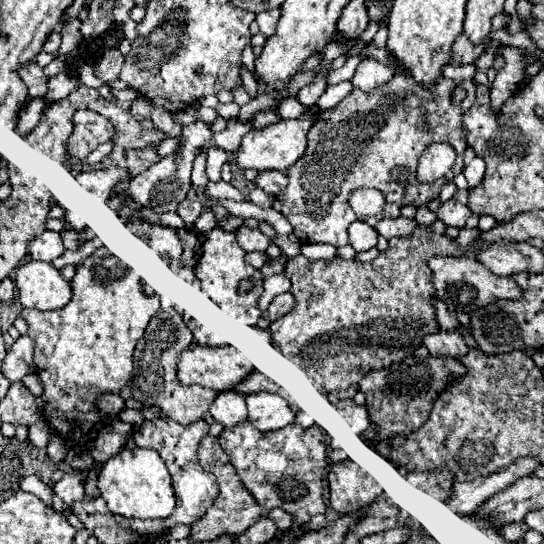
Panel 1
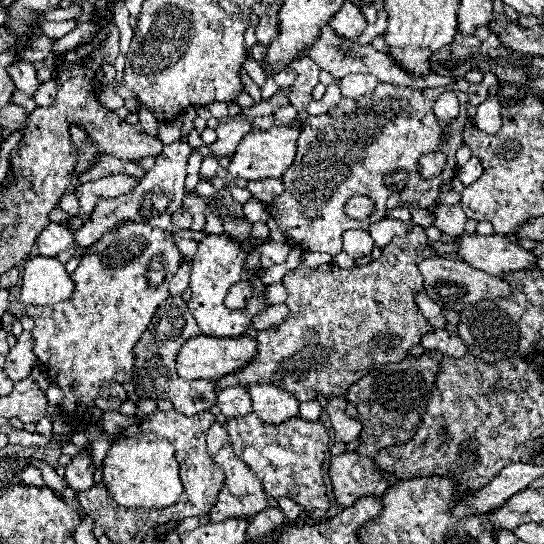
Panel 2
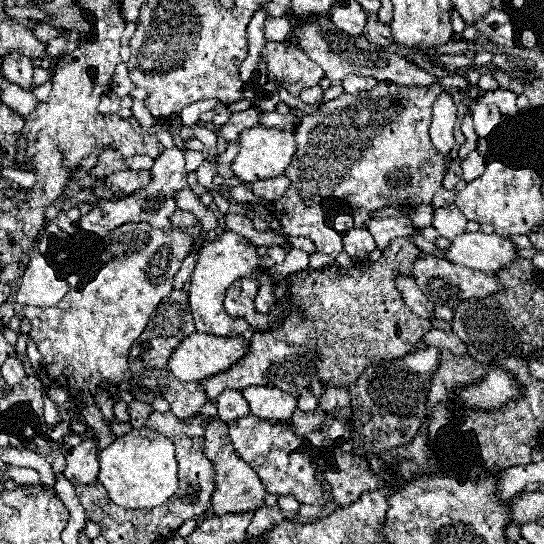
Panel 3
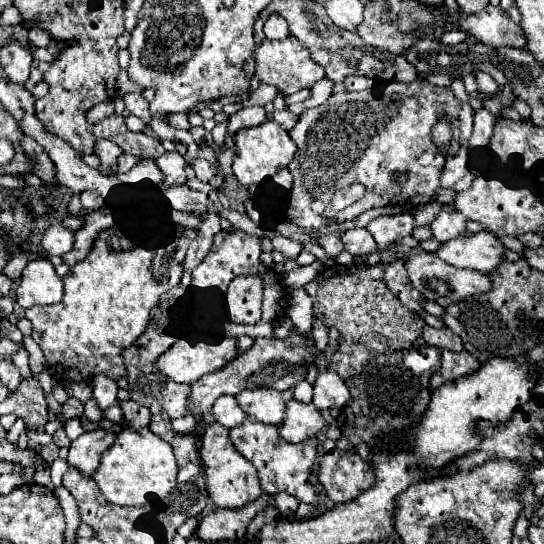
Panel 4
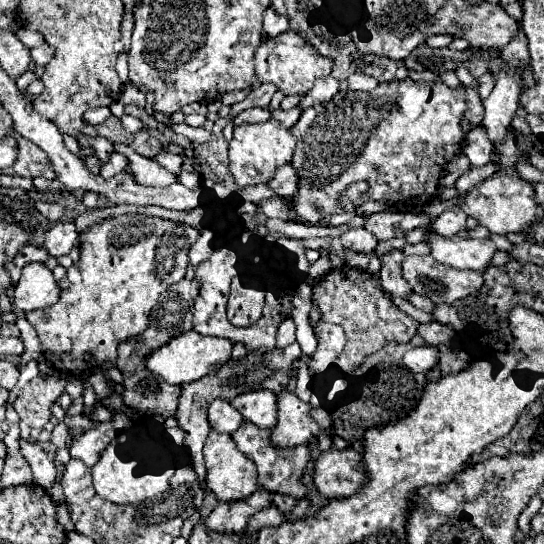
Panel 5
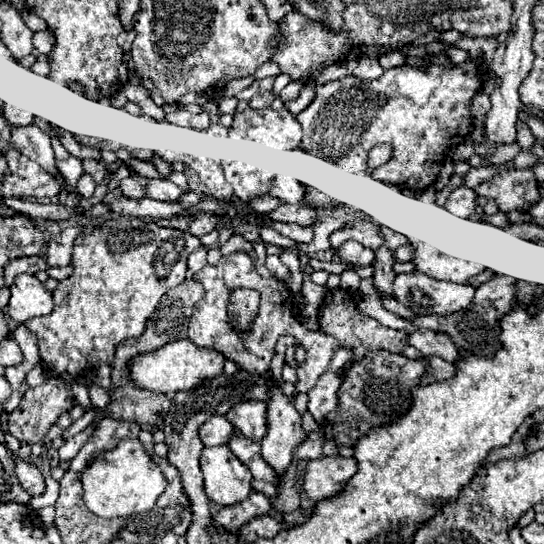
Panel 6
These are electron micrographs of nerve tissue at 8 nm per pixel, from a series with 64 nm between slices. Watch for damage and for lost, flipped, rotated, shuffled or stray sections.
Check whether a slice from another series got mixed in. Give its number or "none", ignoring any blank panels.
none

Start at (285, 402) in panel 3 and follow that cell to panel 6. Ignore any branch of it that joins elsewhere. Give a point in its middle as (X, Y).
(249, 417)

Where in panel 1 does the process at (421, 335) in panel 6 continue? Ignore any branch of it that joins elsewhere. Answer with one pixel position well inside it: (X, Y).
(446, 344)

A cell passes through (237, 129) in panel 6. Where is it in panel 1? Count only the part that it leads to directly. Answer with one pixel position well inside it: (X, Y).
(277, 148)

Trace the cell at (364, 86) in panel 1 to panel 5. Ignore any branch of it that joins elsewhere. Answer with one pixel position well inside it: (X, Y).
(358, 82)

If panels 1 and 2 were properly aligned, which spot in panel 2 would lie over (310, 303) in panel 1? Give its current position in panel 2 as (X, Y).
(302, 312)

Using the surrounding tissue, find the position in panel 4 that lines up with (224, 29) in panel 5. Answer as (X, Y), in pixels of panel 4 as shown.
(224, 29)

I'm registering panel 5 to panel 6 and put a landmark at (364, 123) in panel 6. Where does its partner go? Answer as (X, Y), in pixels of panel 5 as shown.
(359, 137)

